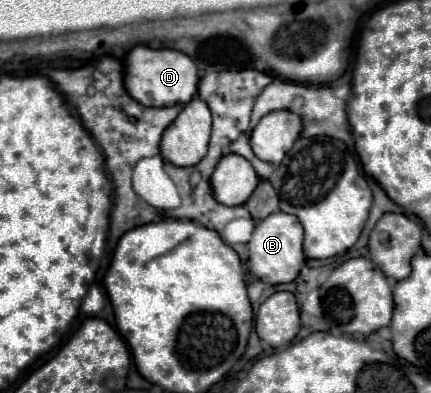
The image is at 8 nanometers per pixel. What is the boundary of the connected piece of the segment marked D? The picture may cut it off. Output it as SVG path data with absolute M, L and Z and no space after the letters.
M136 45L124 59L124 87L132 99L146 107L166 107L174 103L188 103L198 91L198 69L194 61L174 49L150 49Z

